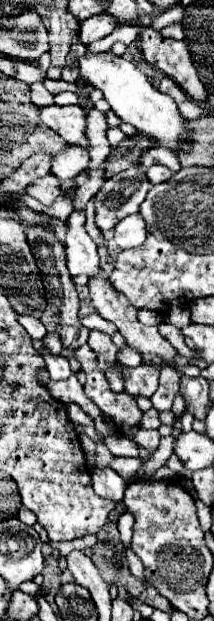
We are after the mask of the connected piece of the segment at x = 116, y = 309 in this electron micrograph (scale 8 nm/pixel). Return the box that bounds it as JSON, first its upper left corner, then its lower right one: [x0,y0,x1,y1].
[88,270,178,368]

